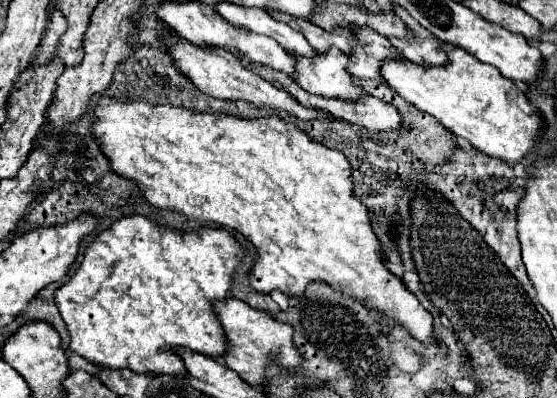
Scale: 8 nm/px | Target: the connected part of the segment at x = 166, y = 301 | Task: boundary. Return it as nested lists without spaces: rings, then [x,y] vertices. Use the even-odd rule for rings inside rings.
[[[131,215],[131,217],[121,217],[117,223],[113,223],[107,231],[101,231],[95,241],[85,249],[85,257],[81,267],[77,269],[77,273],[55,291],[55,303],[61,311],[63,321],[67,323],[67,329],[71,333],[71,349],[81,355],[83,359],[91,361],[93,365],[101,365],[101,367],[109,367],[109,369],[131,369],[135,373],[151,373],[151,375],[185,375],[185,365],[181,361],[181,357],[173,351],[175,347],[185,347],[209,357],[223,357],[227,351],[227,337],[223,331],[223,325],[219,323],[215,311],[213,311],[213,303],[215,301],[223,301],[227,297],[231,297],[231,285],[233,285],[233,277],[235,277],[235,269],[237,269],[237,259],[245,259],[247,257],[247,249],[225,229],[201,229],[199,233],[179,233],[179,231],[171,231],[171,229],[161,229],[157,227],[151,219],[143,217],[143,215]]]

